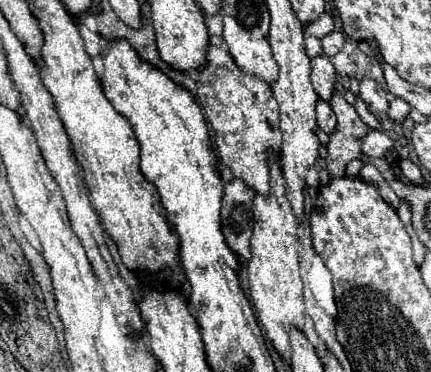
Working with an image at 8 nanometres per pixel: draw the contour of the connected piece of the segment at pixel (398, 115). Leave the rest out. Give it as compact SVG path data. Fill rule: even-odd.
M396 97L396 99L390 103L390 109L388 109L390 119L394 119L394 121L404 121L404 119L408 117L408 113L410 113L410 105L408 105L404 99Z

